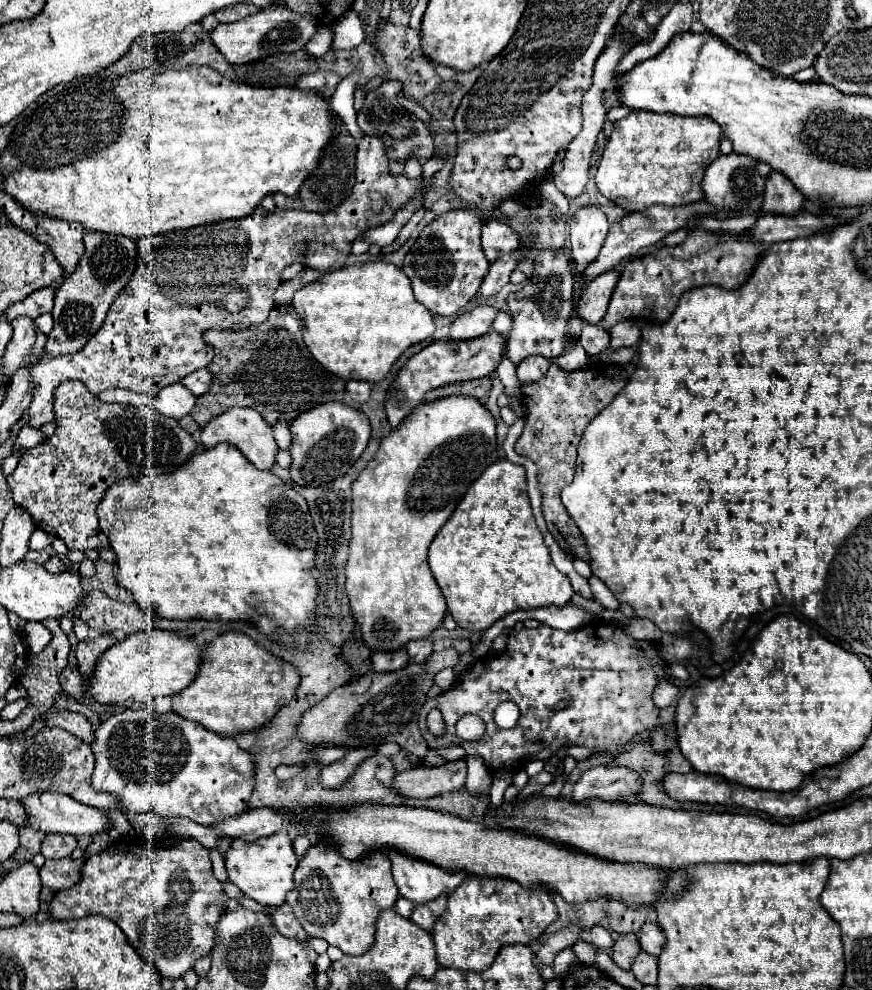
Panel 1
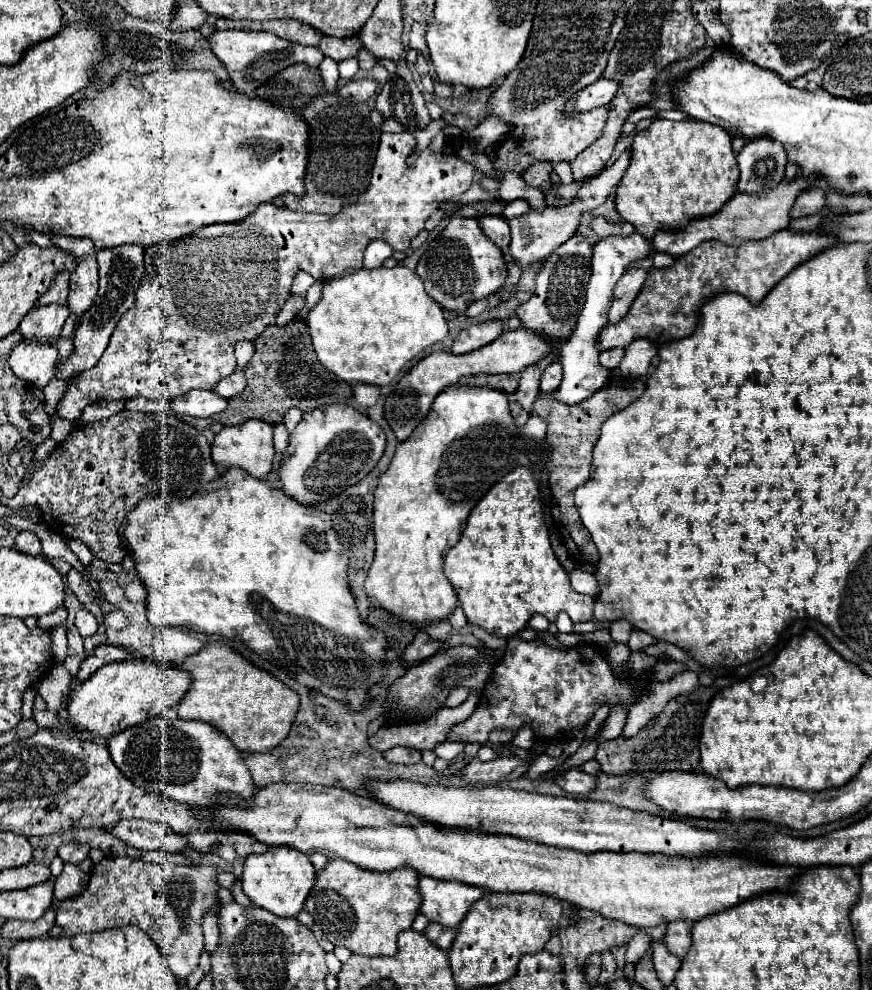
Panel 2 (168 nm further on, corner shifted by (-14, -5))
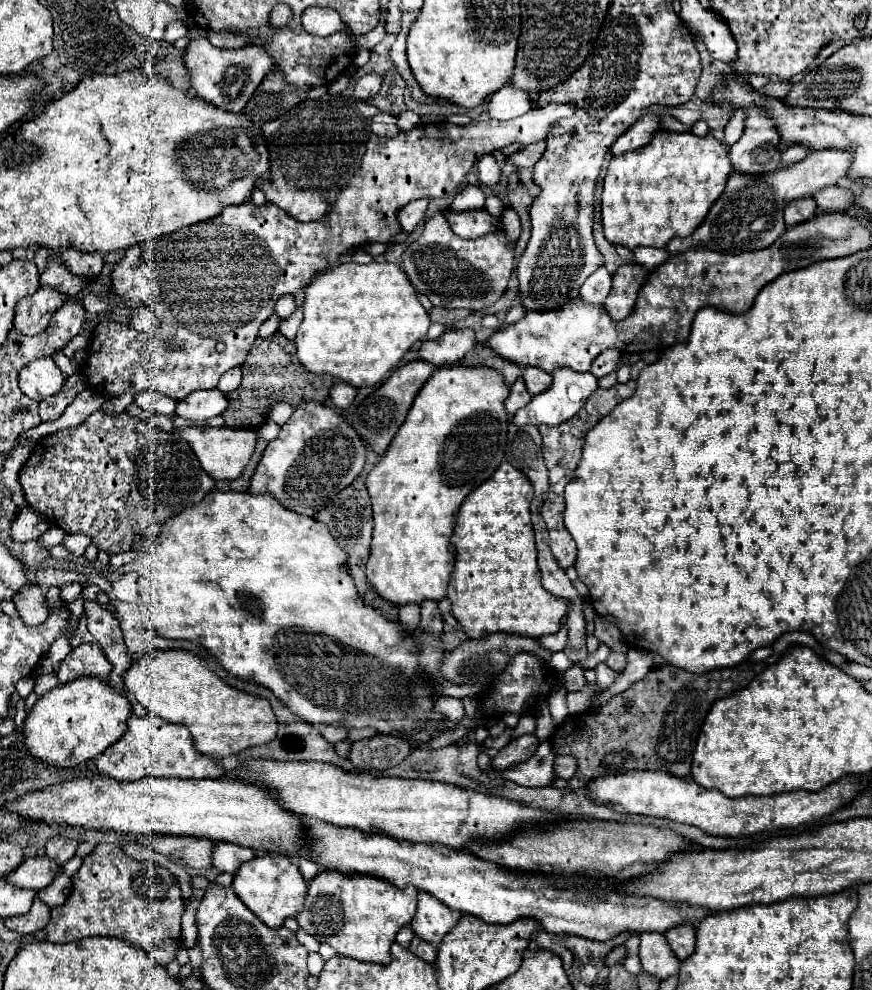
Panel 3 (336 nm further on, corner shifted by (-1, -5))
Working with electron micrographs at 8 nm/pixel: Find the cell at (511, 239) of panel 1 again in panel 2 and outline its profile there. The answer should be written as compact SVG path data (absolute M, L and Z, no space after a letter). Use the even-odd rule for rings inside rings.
M483 216L481 218L481 226L485 230L485 234L503 250L507 252L509 246L509 224L505 218L501 216Z

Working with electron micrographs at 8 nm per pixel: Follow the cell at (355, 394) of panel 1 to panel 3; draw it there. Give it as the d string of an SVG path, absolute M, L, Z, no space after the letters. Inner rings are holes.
M336 382L332 388L330 388L330 400L334 402L336 408L342 408L346 410L356 398L356 388L354 386L348 386L346 382Z

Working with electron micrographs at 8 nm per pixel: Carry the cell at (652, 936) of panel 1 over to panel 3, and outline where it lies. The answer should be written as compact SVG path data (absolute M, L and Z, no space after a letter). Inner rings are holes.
M692 924L688 926L676 926L668 932L664 932L670 948L674 950L674 954L684 962L692 952L694 952L694 946L696 946L696 928Z

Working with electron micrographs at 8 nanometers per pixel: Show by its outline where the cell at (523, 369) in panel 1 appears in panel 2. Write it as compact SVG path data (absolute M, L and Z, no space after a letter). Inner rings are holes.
M553 362L553 364L549 364L549 366L543 370L539 390L541 390L543 394L547 394L547 392L557 390L559 384L561 384L561 364L559 364L559 362Z

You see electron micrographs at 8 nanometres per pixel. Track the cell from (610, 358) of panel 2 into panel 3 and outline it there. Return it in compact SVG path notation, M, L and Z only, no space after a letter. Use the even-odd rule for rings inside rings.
M604 350L592 362L592 370L590 372L594 376L598 376L598 378L602 378L602 376L606 376L610 372L616 372L618 370L618 362L620 362L620 356L622 356L622 352L618 352L618 350Z

